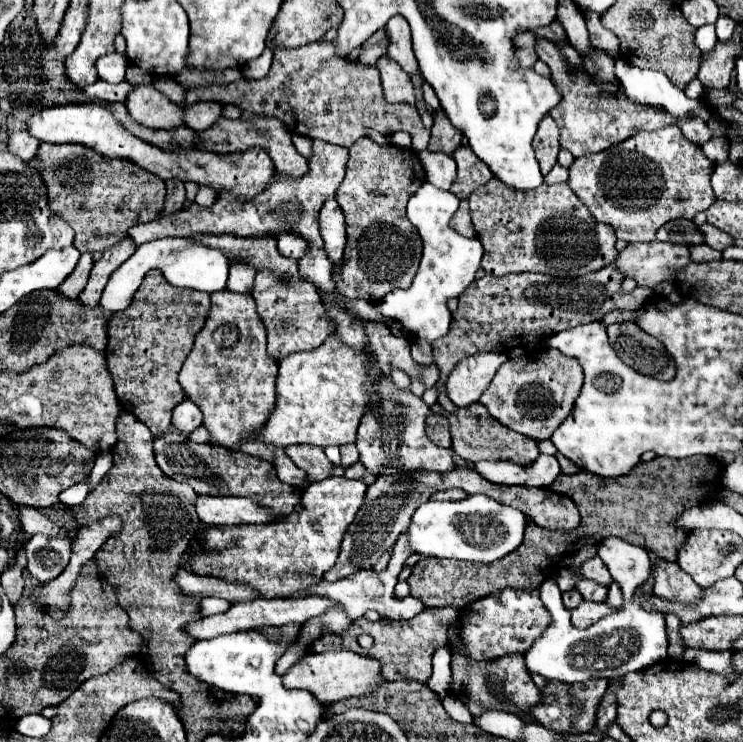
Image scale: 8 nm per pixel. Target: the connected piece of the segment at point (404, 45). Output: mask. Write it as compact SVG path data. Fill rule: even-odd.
M392 17L386 23L386 35L390 39L386 55L400 63L406 73L418 73L418 61L412 53L412 41L410 41L410 27L404 17Z

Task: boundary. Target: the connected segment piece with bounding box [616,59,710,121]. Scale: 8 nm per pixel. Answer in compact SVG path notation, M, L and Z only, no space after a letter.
M616 59L616 77L622 83L626 95L636 103L662 107L678 117L696 115L704 121L710 117L708 109L700 101L688 99L684 91L674 87L674 83L660 71L638 69L630 63L624 63L622 59Z

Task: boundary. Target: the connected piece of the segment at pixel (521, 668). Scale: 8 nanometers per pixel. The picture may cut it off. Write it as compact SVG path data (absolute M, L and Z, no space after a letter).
M462 647L460 651L452 651L452 685L448 695L462 701L472 715L480 715L486 709L524 715L532 705L540 701L540 691L524 665L522 653L512 653L490 661L474 661L462 653Z

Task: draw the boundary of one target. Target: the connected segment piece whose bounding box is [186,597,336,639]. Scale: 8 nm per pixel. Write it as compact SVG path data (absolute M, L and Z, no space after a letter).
M304 597L304 599L254 599L250 603L234 603L226 613L204 617L202 621L194 621L186 625L186 631L196 639L212 639L218 635L234 633L234 631L248 631L248 629L260 629L268 625L284 625L284 623L306 623L308 619L324 613L328 607L332 607L336 601L326 597Z

